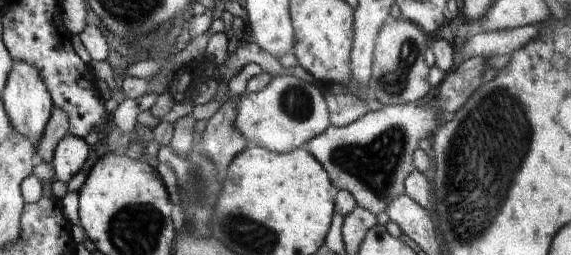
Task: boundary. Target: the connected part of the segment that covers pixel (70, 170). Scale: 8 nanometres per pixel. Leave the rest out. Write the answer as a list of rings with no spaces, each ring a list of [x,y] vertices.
[[[67,133],[56,146],[52,166],[56,172],[56,179],[68,185],[74,178],[74,174],[80,172],[88,158],[88,146],[82,138],[77,138],[74,134]]]

